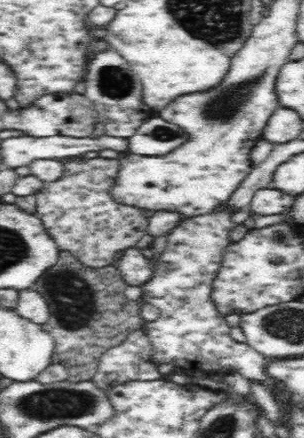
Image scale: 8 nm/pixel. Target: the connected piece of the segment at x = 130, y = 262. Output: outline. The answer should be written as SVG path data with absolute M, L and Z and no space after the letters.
M130 247L124 250L123 256L114 262L121 279L130 286L141 287L153 275L154 265L146 258L141 249Z

